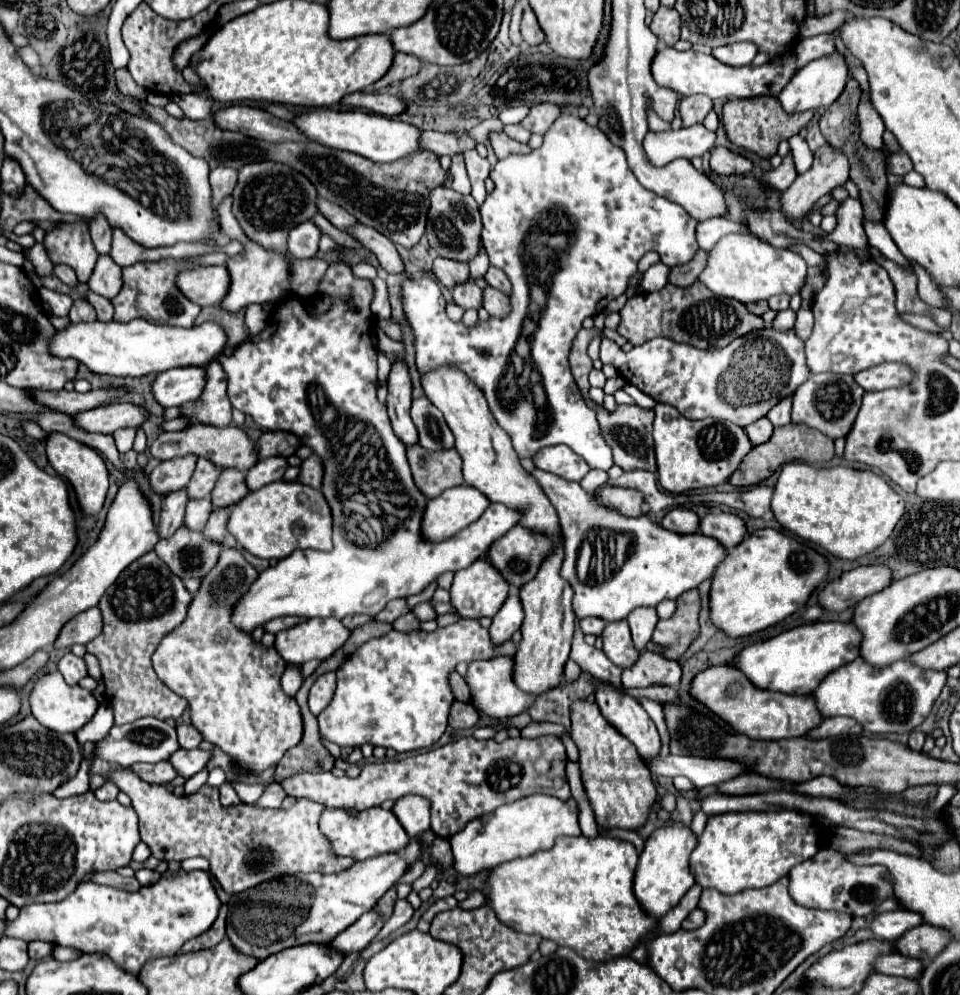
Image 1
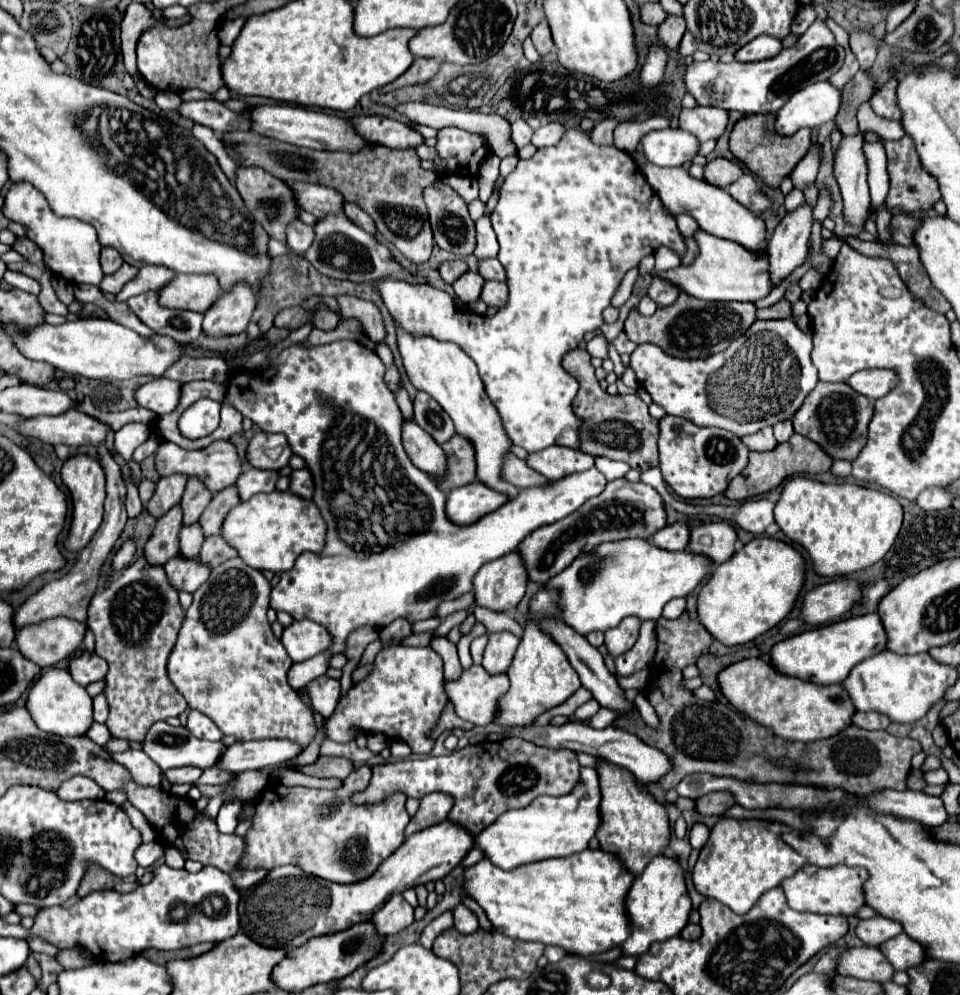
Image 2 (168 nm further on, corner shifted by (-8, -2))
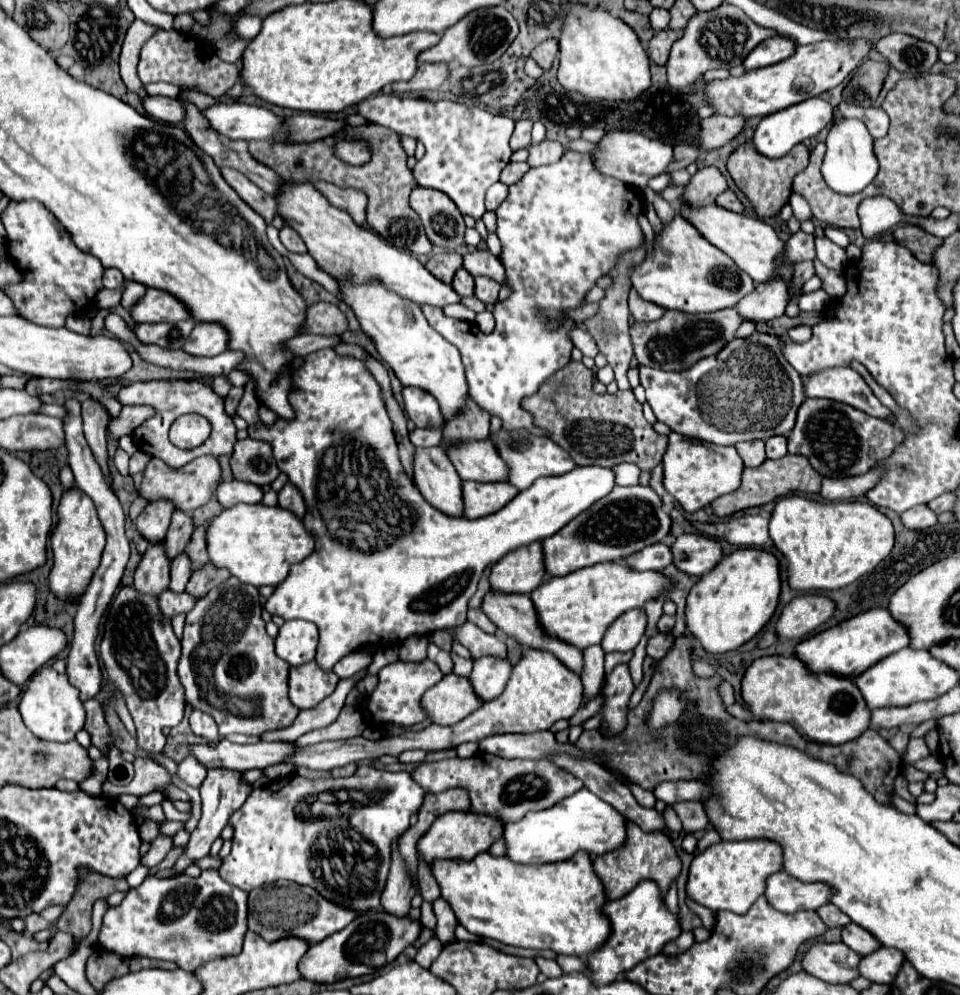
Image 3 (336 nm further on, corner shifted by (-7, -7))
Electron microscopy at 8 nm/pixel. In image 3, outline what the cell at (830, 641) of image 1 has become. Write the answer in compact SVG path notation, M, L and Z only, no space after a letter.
M869 609L861 615L855 615L827 631L821 631L795 647L795 655L805 663L813 673L831 673L847 679L855 679L865 669L875 665L879 659L903 649L909 645L907 631L899 625L887 609Z

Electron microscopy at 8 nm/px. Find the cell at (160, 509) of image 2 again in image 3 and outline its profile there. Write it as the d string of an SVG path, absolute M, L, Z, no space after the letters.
M151 501L141 515L137 517L137 529L143 537L147 537L151 543L163 541L169 523L171 523L171 515L173 515L173 505L169 505L169 501Z

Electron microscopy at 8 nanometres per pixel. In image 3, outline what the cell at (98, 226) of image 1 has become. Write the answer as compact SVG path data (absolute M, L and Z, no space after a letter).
M105 269L105 273L103 273L103 285L107 289L121 287L123 281L125 281L125 277L121 277L121 271L119 269Z

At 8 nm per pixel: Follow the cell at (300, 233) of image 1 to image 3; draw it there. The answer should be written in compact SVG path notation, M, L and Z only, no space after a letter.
M283 227L281 229L281 243L287 247L287 251L291 253L307 253L307 247L305 243L301 241L301 235L291 229L291 227Z

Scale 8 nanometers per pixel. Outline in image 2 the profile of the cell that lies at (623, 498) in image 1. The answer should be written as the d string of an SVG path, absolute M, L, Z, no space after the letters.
M618 478L614 482L608 482L606 490L600 496L590 498L586 504L582 504L578 512L572 512L550 528L538 528L538 532L532 532L518 546L518 552L524 558L530 580L544 584L546 580L568 568L578 554L592 552L602 542L616 542L624 538L650 540L650 536L664 526L666 510L660 494L644 482L628 482L626 478Z

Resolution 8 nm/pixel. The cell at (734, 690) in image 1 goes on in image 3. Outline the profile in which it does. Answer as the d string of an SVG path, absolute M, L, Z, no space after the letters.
M795 655L755 659L741 679L741 697L757 721L787 721L801 737L825 745L857 739L869 727L871 711L851 679L827 673L815 675Z

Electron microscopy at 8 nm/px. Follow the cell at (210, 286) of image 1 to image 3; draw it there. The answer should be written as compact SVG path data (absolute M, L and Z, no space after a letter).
M147 289L147 293L139 299L139 303L131 309L133 321L149 321L149 323L179 323L191 319L185 303L177 301L177 297L161 291L161 289Z

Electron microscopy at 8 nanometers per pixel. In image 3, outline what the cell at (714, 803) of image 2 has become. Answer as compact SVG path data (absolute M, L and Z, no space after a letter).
M683 801L683 803L675 803L673 809L677 811L679 819L683 821L683 829L689 833L695 831L703 831L709 825L709 817L705 813L705 807L701 801Z

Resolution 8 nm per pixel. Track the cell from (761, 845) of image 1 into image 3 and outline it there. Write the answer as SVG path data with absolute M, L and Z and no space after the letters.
M719 841L693 859L689 869L687 895L711 911L733 911L743 915L765 893L765 879L781 869L783 849L773 841Z

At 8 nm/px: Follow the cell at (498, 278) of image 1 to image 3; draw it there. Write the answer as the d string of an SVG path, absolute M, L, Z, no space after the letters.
M471 251L463 257L463 267L473 275L485 275L489 279L497 279L499 283L505 281L505 269L501 261L491 255L489 251Z

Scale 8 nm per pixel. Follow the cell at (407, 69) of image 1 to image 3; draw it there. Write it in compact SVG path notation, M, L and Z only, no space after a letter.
M419 63L415 75L409 81L393 83L391 91L401 93L401 91L435 91L443 85L447 79L449 71L445 63Z

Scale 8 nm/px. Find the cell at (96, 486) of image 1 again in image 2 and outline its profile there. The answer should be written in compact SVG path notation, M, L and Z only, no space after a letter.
M70 456L62 466L62 482L70 490L70 498L72 498L72 524L70 524L68 536L62 544L70 552L80 552L88 546L88 542L92 540L92 536L96 534L96 530L102 524L106 476L104 476L98 460L94 460L90 456Z

